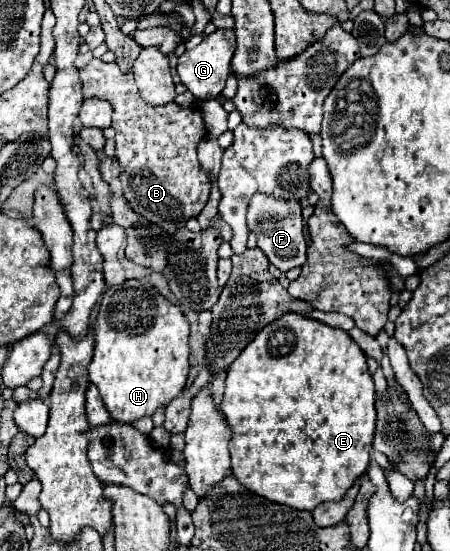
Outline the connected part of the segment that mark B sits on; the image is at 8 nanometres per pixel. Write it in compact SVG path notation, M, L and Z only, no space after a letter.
M91 59L83 69L79 69L79 77L83 83L83 97L101 97L111 103L113 107L113 129L117 131L115 135L115 159L121 165L121 175L119 181L123 185L123 195L127 199L127 205L145 217L151 223L161 225L165 231L175 231L183 229L187 219L197 217L201 209L205 207L211 191L211 183L207 175L201 171L199 161L197 161L197 143L205 135L205 125L203 125L203 115L197 107L179 107L177 103L165 103L165 105L147 105L139 99L135 81L131 71L121 71L117 63L105 63L101 59Z

